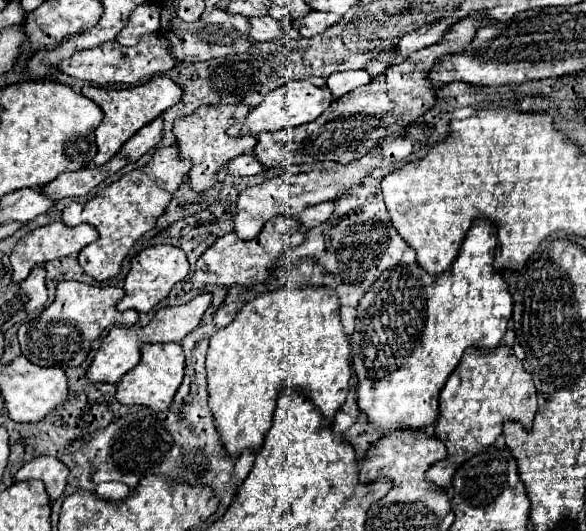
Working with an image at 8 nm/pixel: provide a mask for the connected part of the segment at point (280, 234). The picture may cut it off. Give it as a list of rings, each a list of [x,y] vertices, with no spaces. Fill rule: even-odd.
[[[277,215],[265,223],[261,233],[251,241],[241,241],[235,237],[235,233],[227,233],[219,237],[199,259],[195,265],[195,273],[191,279],[183,283],[185,291],[201,289],[205,285],[219,285],[219,287],[231,287],[231,285],[245,285],[251,287],[251,283],[261,283],[267,279],[269,267],[279,259],[279,255],[285,249],[301,245],[305,239],[305,233],[301,231],[301,225],[293,217]]]

